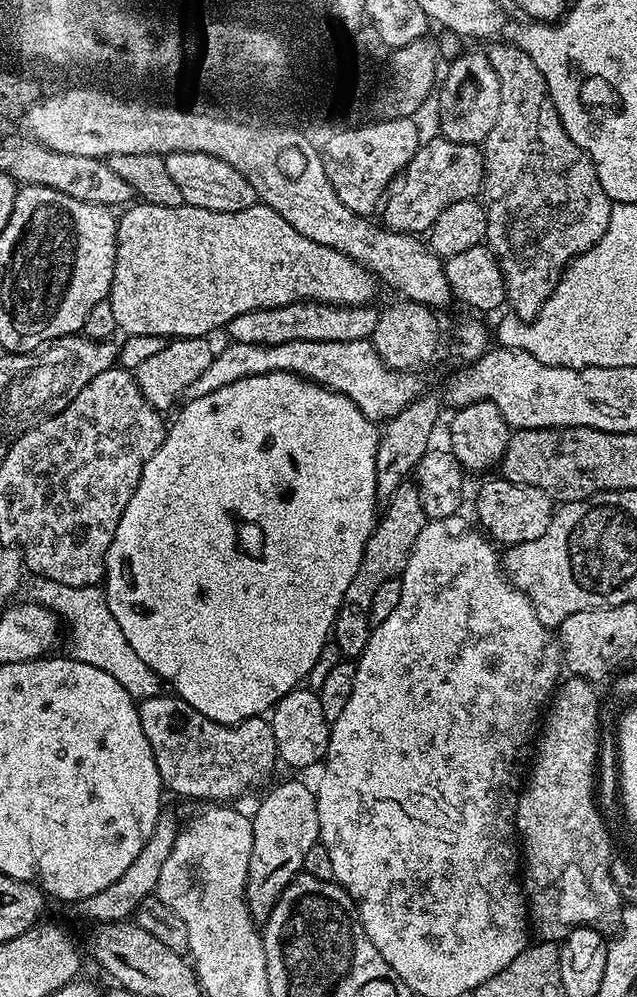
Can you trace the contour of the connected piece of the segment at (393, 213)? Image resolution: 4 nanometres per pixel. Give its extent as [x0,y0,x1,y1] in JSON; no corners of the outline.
[382,138,462,234]

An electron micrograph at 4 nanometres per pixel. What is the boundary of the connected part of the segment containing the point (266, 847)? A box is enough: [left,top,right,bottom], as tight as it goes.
[248,780,320,922]

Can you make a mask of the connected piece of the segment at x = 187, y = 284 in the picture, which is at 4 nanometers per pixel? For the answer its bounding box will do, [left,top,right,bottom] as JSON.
[107,202,378,338]

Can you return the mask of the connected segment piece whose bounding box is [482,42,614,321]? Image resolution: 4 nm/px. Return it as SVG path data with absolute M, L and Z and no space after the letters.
M492 42L487 45L488 61L490 66L494 66L494 74L498 74L498 86L502 90L502 106L498 106L498 122L494 122L494 130L485 138L482 151L484 156L484 183L482 189L482 203L486 210L488 219L488 235L486 244L492 249L493 254L500 266L501 274L504 276L504 286L507 292L506 304L511 315L517 316L520 320L534 319L542 306L550 298L552 291L556 289L556 283L560 281L560 276L569 263L581 256L586 250L590 250L606 234L606 226L610 226L610 214L612 213L613 200L608 197L606 190L602 190L602 182L598 182L598 174L594 162L587 154L578 147L566 134L566 130L560 121L558 110L552 101L552 94L546 86L546 78L538 66L528 57L521 48L514 47L507 42Z

